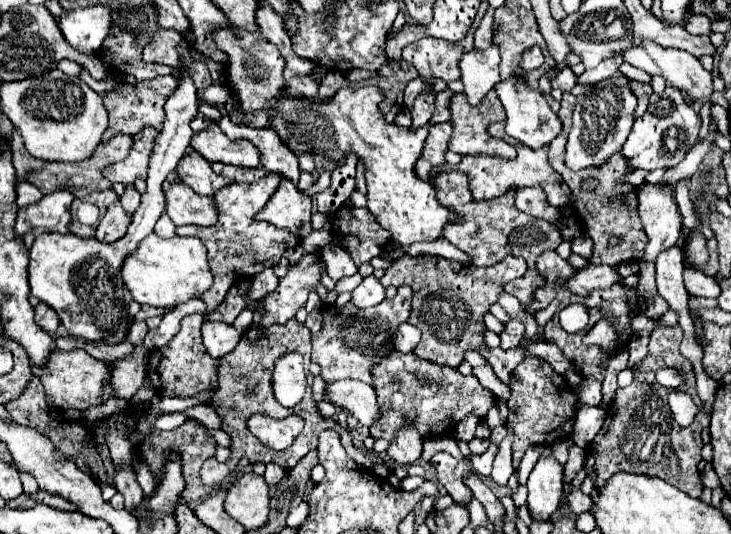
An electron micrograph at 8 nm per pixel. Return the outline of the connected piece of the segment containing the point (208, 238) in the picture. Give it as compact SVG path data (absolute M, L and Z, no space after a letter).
M268 173L266 177L254 183L226 185L214 195L218 221L212 227L178 227L176 229L178 235L198 237L208 249L208 265L214 275L214 283L204 295L200 295L200 299L206 303L206 315L212 313L222 303L228 287L232 287L240 279L240 275L254 277L266 267L274 267L286 249L294 249L298 245L298 237L292 235L290 231L282 231L270 223L256 223L252 219L274 195L280 179L282 177L278 173Z

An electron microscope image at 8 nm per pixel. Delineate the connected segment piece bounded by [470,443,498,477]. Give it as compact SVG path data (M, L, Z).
M490 443L490 447L488 447L486 453L482 453L482 455L472 455L472 457L470 457L472 469L474 469L476 473L480 473L482 477L488 477L490 471L492 471L492 461L494 461L494 457L496 457L496 447L498 447L496 443Z

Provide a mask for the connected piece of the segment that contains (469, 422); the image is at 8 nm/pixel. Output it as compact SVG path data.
M466 415L458 425L456 425L456 439L460 441L470 441L474 437L474 429L480 423L480 419L476 419L476 415Z

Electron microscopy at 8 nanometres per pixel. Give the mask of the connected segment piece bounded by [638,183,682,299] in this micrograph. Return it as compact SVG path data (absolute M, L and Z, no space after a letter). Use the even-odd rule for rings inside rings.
M640 185L640 193L638 193L638 213L640 213L640 221L642 221L642 229L648 237L648 243L644 247L644 259L640 261L640 283L638 289L642 293L644 299L652 297L656 293L656 279L654 279L654 263L658 253L662 253L664 249L670 249L672 245L678 243L680 237L680 227L682 227L682 215L678 211L678 205L674 201L672 195L672 187L666 185Z

